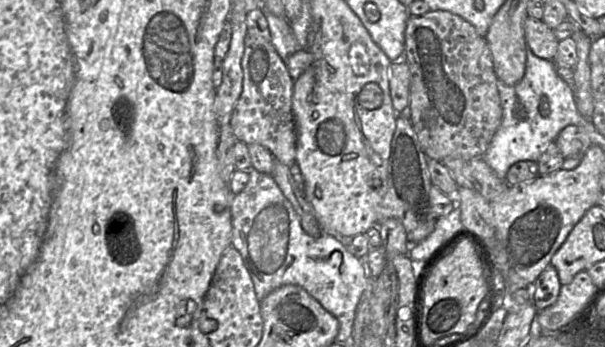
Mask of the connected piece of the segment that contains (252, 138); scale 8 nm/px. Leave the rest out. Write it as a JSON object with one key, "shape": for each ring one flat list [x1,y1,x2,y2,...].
{"shape":[[245,37,245,50,241,60,243,71,242,92,232,111,230,126,237,141,246,145,260,144,267,148,275,160,290,167,296,162,296,126,292,112,293,83,284,60,271,41,257,43]]}

